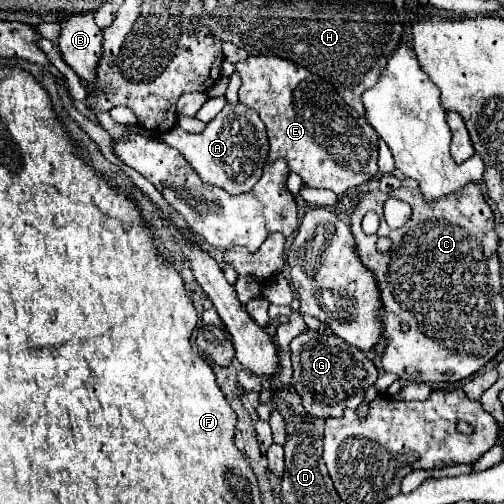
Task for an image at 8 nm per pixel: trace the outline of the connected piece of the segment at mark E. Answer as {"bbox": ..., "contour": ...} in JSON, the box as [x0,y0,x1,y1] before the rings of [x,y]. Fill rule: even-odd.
{"bbox":[236,55,378,195],"contour":[[[266,55],[248,57],[236,63],[236,73],[242,79],[242,85],[238,89],[240,103],[254,109],[266,125],[268,141],[270,141],[268,163],[274,163],[276,159],[284,159],[288,163],[288,169],[296,171],[304,179],[306,187],[330,189],[336,195],[366,183],[378,173],[376,131],[368,125],[364,117],[360,117],[352,107],[348,107],[344,99],[340,99],[340,95],[330,83],[326,83],[318,75],[306,71],[304,67],[292,61],[286,61],[280,57],[266,57]]]}

